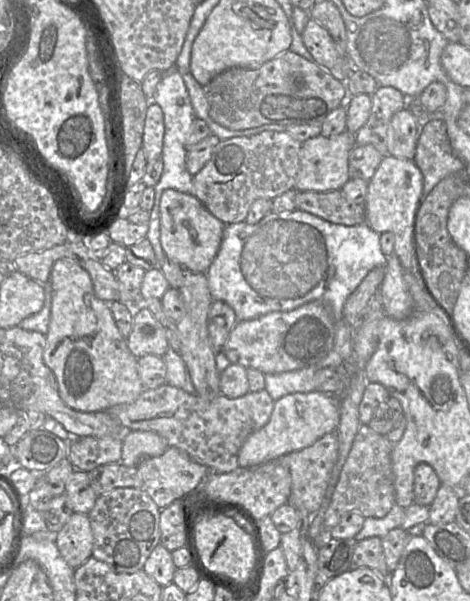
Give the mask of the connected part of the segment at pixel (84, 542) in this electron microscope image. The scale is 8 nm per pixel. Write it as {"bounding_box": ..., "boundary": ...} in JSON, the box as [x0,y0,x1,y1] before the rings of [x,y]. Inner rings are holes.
{"bounding_box":[54,512,93,569],"boundary":[[[73,512],[63,528],[54,535],[56,546],[74,569],[92,557],[93,533],[87,514]]]}

